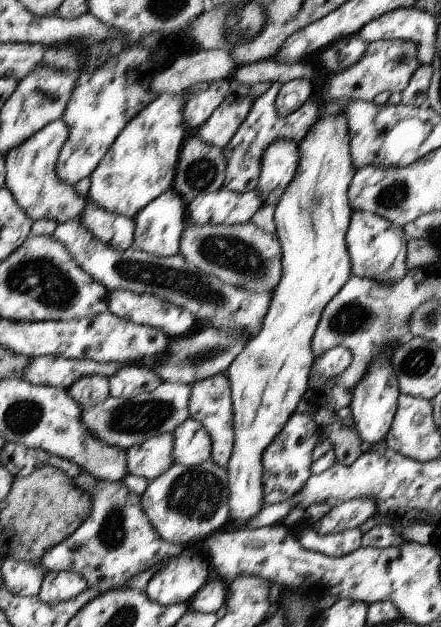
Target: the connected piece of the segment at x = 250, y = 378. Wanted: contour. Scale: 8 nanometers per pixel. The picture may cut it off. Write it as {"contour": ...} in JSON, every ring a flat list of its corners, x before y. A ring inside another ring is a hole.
{"contour":[[378,40,367,43,361,60,341,72,323,73,323,83,317,104,321,106,317,122,311,126,307,136,298,144,299,168,295,178,285,188,274,212,275,236,279,241,282,256,282,275,277,288,272,292,269,310,263,318,259,332,247,342,245,350,235,358,225,371,232,390,234,416,234,442,231,458,227,463,230,524,247,526,255,518,263,502,263,452,275,436,283,430,297,404,308,390,308,377,314,363,312,338,317,330,319,319,327,303,343,288,351,278,351,258,347,252,345,234,350,224,352,208,349,204,349,185,356,169,351,158,351,136,349,136,346,106,349,102,373,101,381,92,403,92,413,72,420,65,417,62,416,44,406,40]]}

